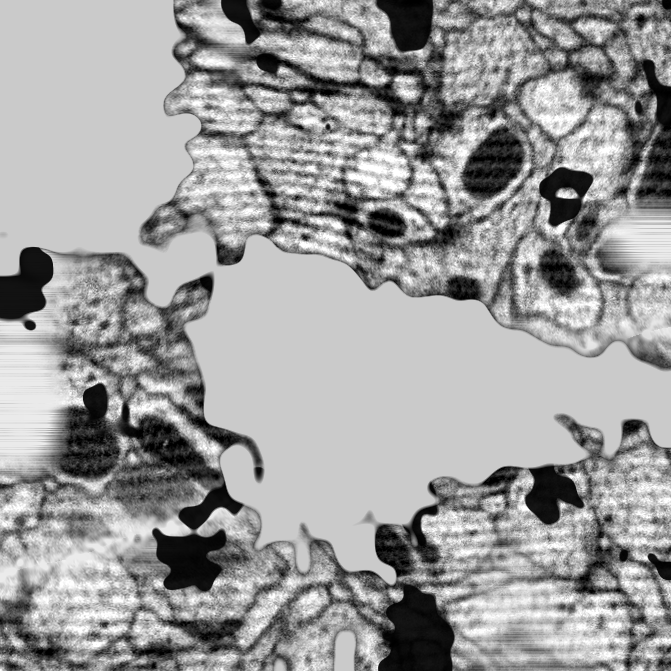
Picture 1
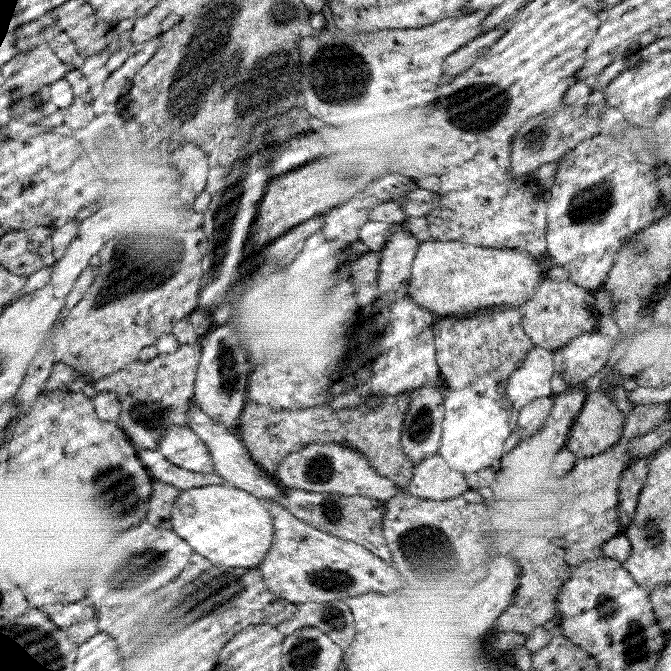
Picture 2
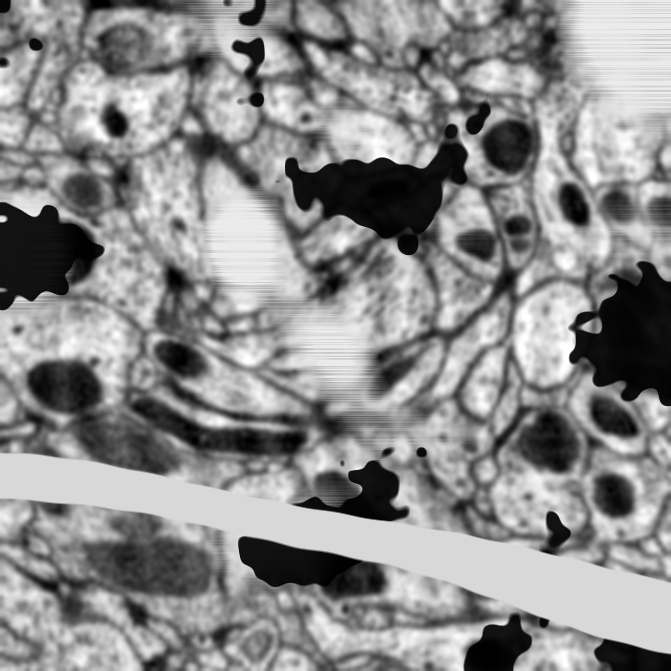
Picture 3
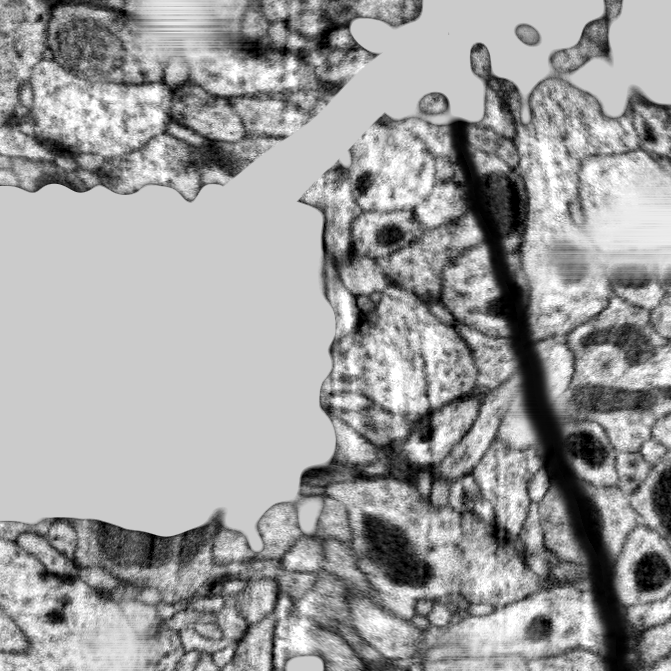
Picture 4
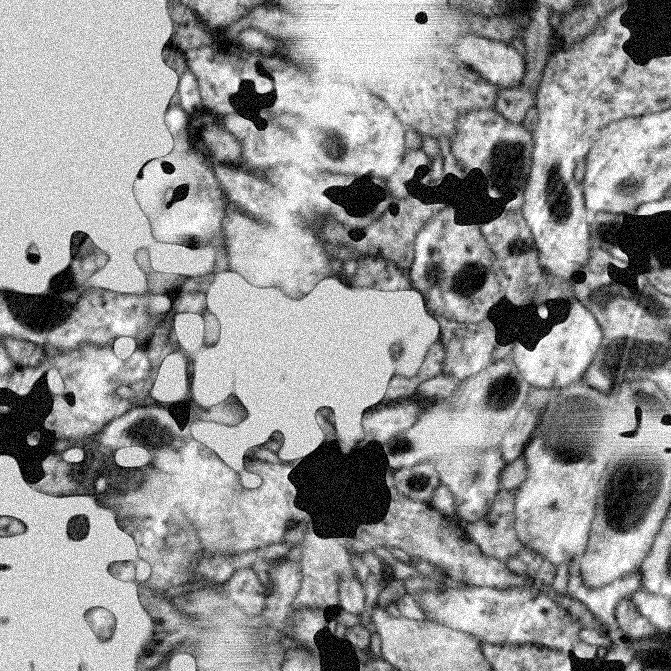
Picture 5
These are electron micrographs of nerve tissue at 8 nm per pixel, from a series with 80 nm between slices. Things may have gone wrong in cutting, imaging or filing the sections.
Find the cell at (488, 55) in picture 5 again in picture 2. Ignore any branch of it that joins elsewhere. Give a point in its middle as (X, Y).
(473, 616)

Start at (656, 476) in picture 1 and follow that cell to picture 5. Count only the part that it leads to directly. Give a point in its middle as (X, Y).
(634, 495)

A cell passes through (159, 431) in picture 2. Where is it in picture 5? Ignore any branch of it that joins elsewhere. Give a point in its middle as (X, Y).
(473, 476)

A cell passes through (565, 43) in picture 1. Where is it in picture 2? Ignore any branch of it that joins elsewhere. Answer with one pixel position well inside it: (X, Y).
(543, 572)

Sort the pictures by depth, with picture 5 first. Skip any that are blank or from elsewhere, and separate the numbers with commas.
5, 4, 3, 2, 1

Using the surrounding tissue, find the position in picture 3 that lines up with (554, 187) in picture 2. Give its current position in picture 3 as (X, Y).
(113, 157)

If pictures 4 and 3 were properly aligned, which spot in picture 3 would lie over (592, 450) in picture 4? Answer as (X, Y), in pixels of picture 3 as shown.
(622, 426)

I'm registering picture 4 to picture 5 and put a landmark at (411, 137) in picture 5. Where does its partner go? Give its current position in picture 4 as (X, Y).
(437, 174)

